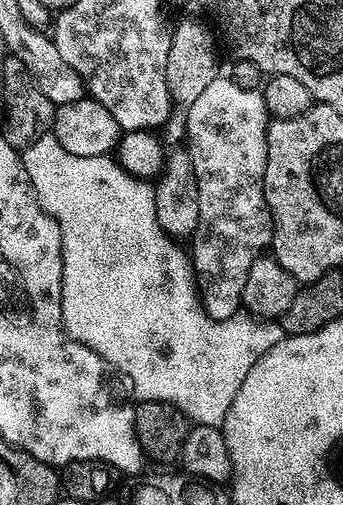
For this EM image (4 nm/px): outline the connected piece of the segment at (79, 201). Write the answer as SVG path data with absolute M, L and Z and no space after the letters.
M42 135L23 150L26 175L30 175L32 189L40 200L44 212L51 215L60 228L60 247L62 249L62 291L60 306L62 307L62 328L71 340L84 344L87 349L95 349L100 360L121 369L132 380L136 388L137 398L159 399L170 403L189 422L198 425L223 426L228 419L228 408L234 403L234 395L238 395L238 387L242 387L242 379L246 379L249 365L264 354L264 350L280 340L282 330L273 320L254 317L247 311L234 314L223 323L217 323L210 313L207 313L200 303L200 294L196 287L196 278L189 254L184 253L175 245L173 238L165 233L156 217L155 191L147 180L138 179L136 174L122 171L119 164L114 163L111 156L101 157L72 157L69 151L64 151L58 139L51 135Z

